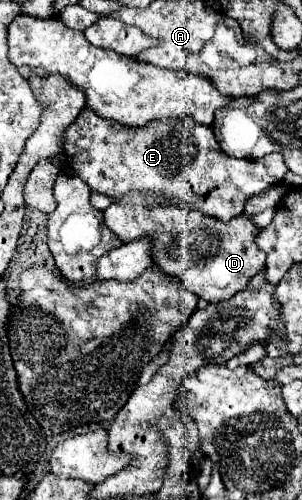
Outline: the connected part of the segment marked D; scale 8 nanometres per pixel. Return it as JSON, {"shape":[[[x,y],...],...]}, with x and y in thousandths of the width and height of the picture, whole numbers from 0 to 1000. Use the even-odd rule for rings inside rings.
{"shape":[[[437,386],[437,394],[371,406],[344,422],[351,454],[371,458],[404,486],[497,474],[510,530],[536,534],[556,550],[603,558],[609,570],[689,606],[762,598],[762,590],[815,574],[815,566],[874,538],[881,506],[848,494],[848,458],[815,430],[742,446],[709,434],[662,430],[662,422],[530,410],[477,414],[470,402],[483,402],[477,386]]]}

